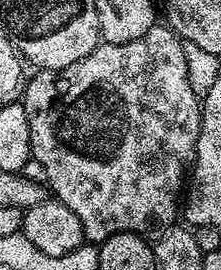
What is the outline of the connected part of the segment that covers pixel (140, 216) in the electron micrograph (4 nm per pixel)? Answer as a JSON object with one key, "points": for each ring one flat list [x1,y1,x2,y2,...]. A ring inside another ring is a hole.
{"points":[[156,25,137,41,128,43,105,43,91,50,81,61,73,61,73,65,65,65,60,71,34,72,35,76,26,80,22,89,21,102,25,109,25,117,29,117,29,137,31,138,31,157,41,161,47,178,46,186,50,194,64,203,73,213,77,213,77,221,81,221,84,240,88,244,103,243,113,233,133,233,144,237,154,236,160,231,166,231,176,222,181,211,181,196,185,191,185,180,192,170,195,161,195,150,199,140,203,108,201,96,193,93,193,85,189,85,189,69,185,66,184,42,166,25]]}

